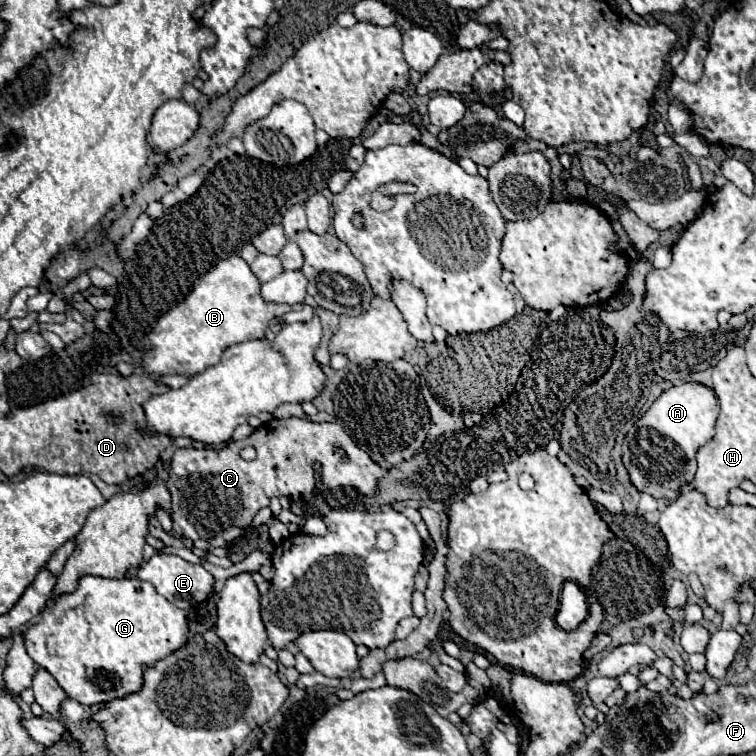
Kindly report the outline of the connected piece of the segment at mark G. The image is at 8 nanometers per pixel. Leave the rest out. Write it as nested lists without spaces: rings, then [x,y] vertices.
[[[91,575],[79,579],[75,593],[61,595],[49,603],[43,615],[25,627],[23,635],[29,657],[57,679],[67,697],[81,705],[107,703],[139,691],[147,667],[191,641],[191,631],[187,631],[187,613],[159,595],[151,583],[133,577],[105,579]]]

